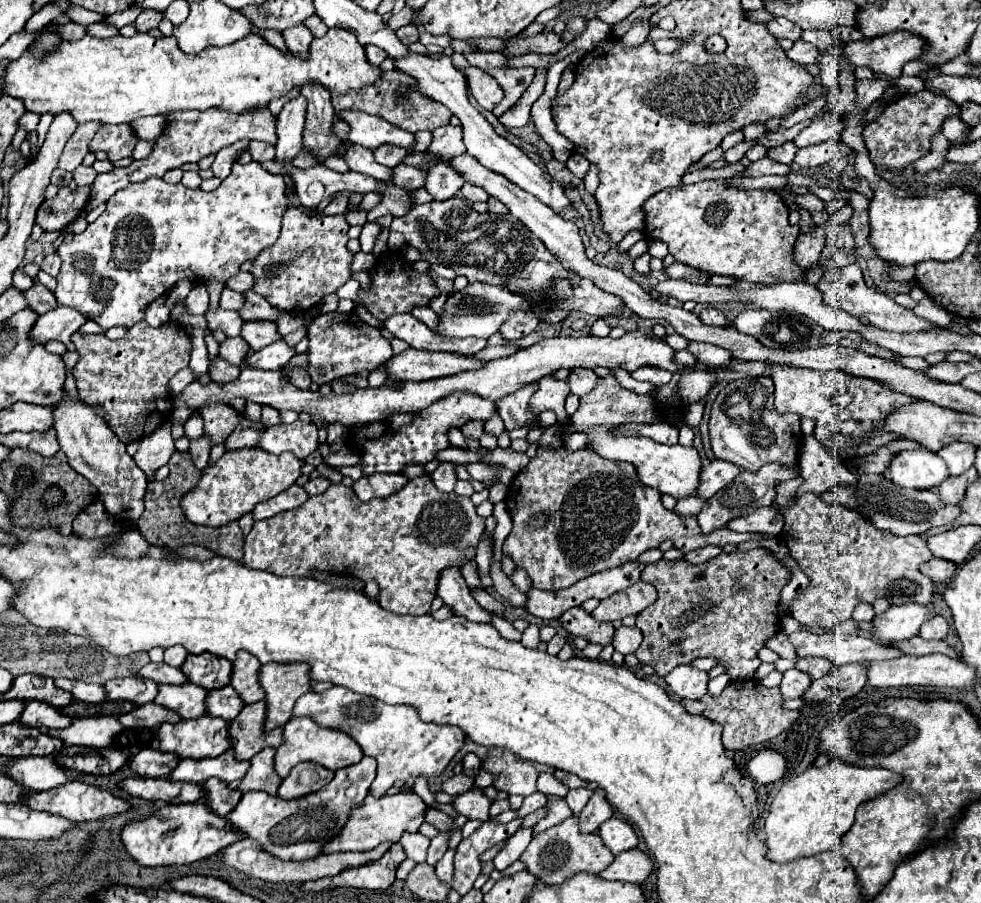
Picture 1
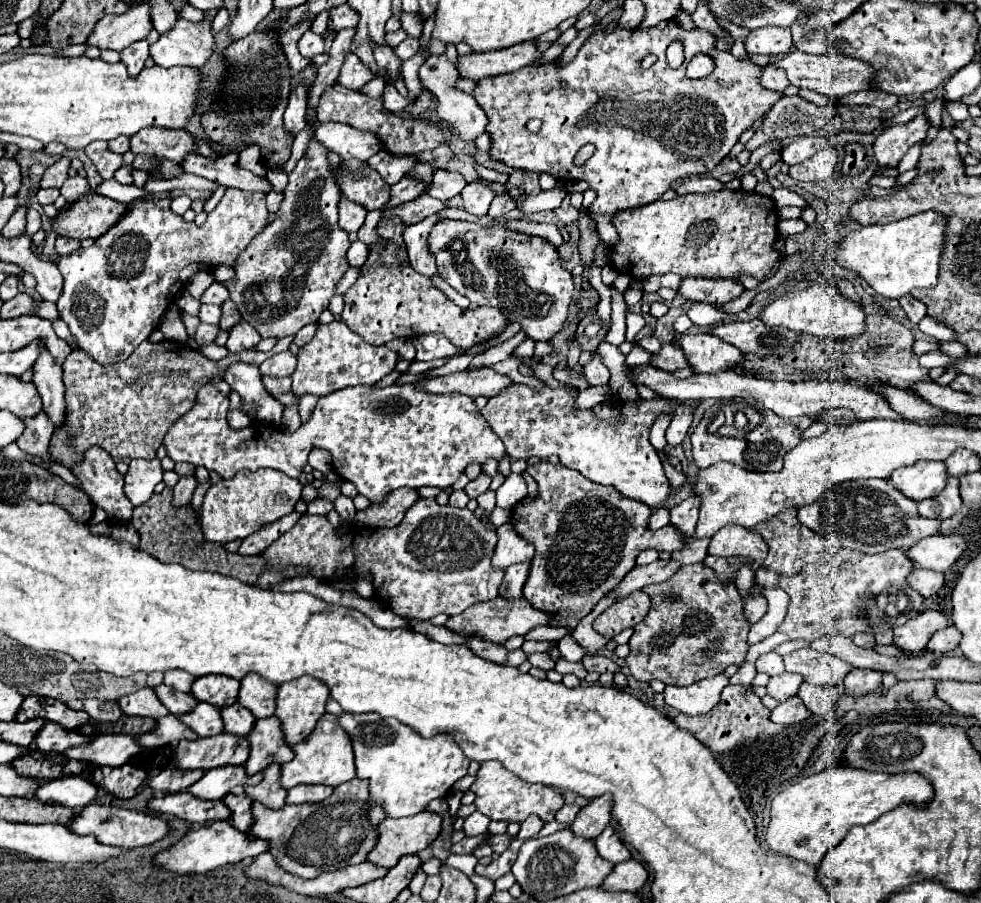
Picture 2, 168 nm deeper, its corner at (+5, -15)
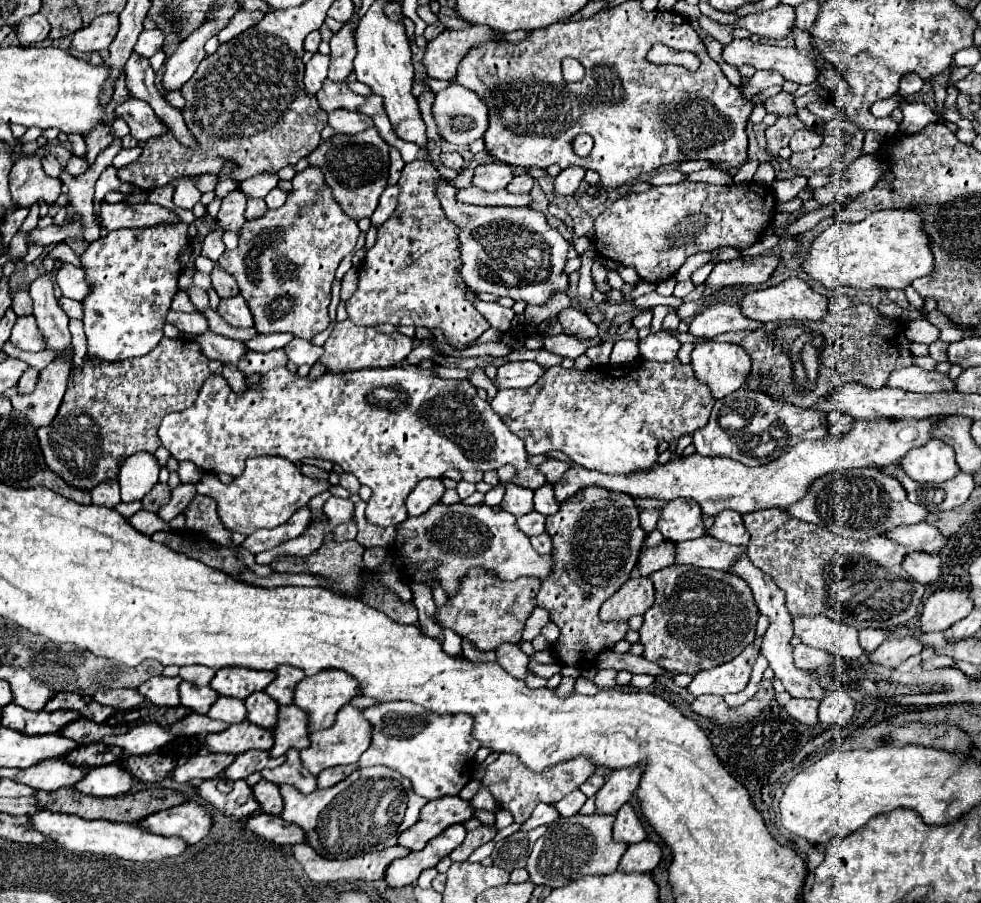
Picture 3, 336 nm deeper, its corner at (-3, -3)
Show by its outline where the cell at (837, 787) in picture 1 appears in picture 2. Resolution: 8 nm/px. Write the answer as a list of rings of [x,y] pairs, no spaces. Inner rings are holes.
[[[832,766],[832,768],[826,768],[818,774],[802,778],[800,782],[788,786],[784,792],[780,792],[772,800],[766,842],[768,842],[770,850],[776,854],[784,854],[794,860],[802,860],[806,864],[818,866],[822,862],[824,854],[830,852],[836,844],[840,844],[852,826],[870,824],[900,804],[914,804],[914,806],[924,808],[924,806],[928,806],[928,802],[932,798],[934,798],[932,784],[918,772],[914,772],[914,774],[886,774],[886,772],[870,772],[870,770],[850,768],[850,766]]]

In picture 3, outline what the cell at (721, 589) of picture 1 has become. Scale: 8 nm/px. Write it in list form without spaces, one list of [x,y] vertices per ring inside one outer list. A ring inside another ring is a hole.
[[[666,566],[654,574],[650,580],[656,588],[656,602],[644,614],[644,624],[638,630],[640,642],[644,644],[644,658],[658,664],[670,674],[690,674],[696,676],[700,670],[714,668],[718,664],[734,660],[756,638],[756,620],[758,608],[752,598],[750,586],[722,570],[698,568],[698,566]]]

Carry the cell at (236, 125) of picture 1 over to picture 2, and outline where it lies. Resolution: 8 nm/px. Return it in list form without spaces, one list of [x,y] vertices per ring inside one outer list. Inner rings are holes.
[[[150,126],[130,138],[130,150],[134,154],[152,154],[180,164],[188,152],[196,150],[196,146],[186,130]]]

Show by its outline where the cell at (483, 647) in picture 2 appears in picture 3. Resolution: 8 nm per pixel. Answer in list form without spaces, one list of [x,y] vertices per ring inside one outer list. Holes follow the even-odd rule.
[[[500,644],[496,648],[496,658],[498,658],[498,664],[506,668],[506,672],[510,672],[512,676],[518,676],[518,678],[526,676],[526,666],[530,658],[520,650],[518,644]]]

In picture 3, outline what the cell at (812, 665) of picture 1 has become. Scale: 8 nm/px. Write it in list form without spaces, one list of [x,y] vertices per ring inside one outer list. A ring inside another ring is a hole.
[[[824,690],[819,709],[818,718],[824,726],[838,726],[850,722],[854,714],[854,700],[846,696],[844,690]]]

